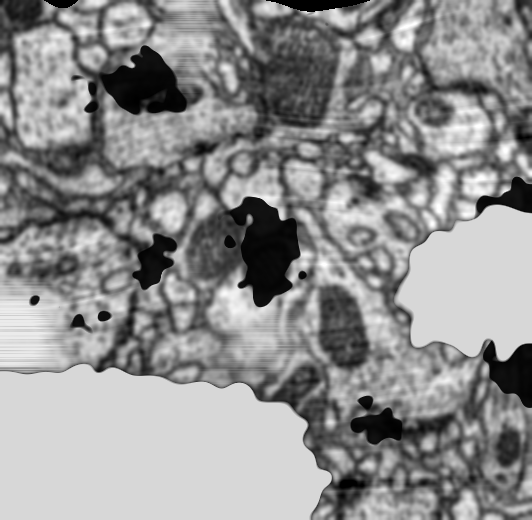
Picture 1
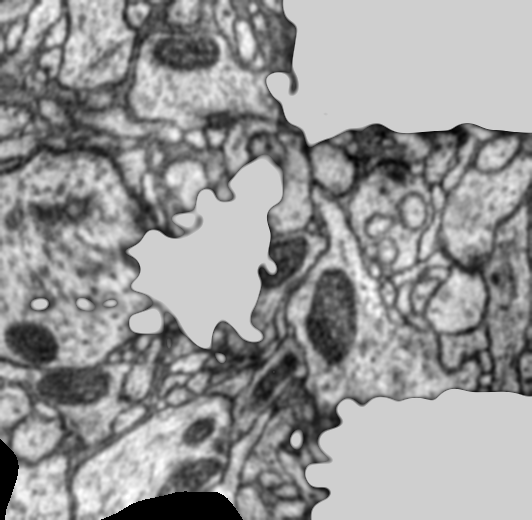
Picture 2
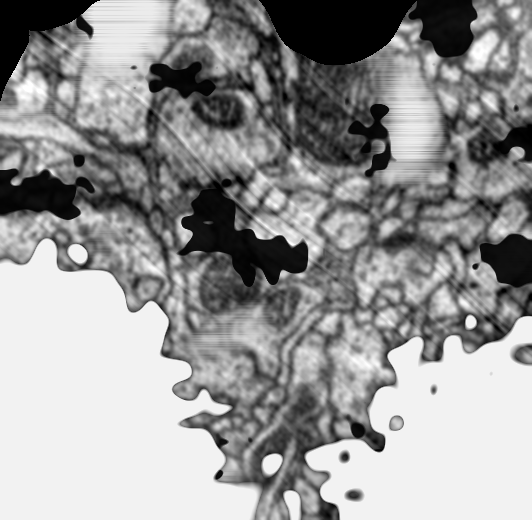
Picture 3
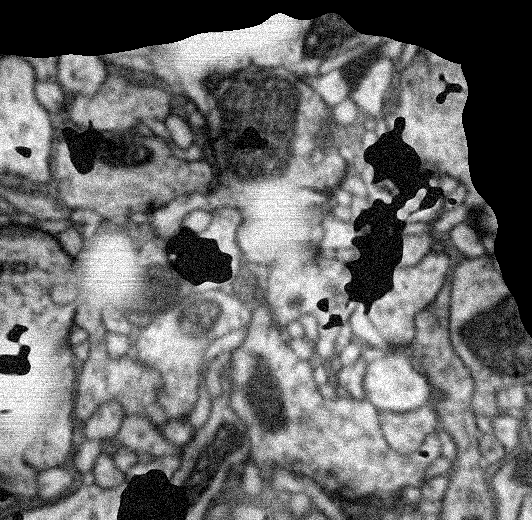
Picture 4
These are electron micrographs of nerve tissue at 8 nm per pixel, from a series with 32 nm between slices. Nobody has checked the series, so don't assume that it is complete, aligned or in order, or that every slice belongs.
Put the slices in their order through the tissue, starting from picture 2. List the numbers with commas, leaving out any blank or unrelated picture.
2, 1, 4, 3

